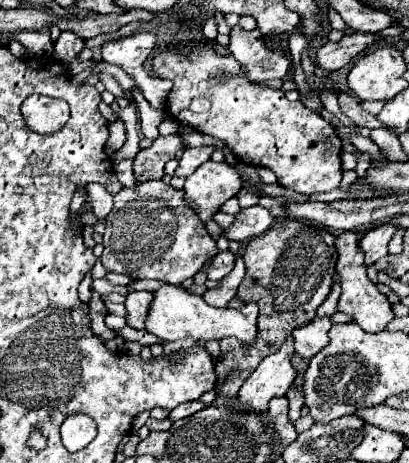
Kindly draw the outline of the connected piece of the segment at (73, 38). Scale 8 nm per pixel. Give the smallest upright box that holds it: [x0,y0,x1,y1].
[54,31,84,61]

